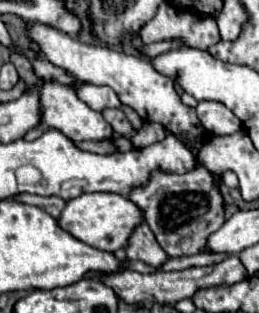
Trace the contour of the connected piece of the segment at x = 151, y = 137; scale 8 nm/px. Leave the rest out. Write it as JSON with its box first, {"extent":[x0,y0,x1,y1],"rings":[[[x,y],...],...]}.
{"extent":[130,121,166,147],"rings":[[[146,121],[146,123],[142,125],[142,129],[138,129],[138,131],[130,137],[130,141],[132,141],[134,147],[148,147],[148,145],[152,145],[152,143],[158,143],[158,141],[164,139],[164,137],[166,137],[166,129],[164,129],[160,123],[150,123],[150,121]]]}

